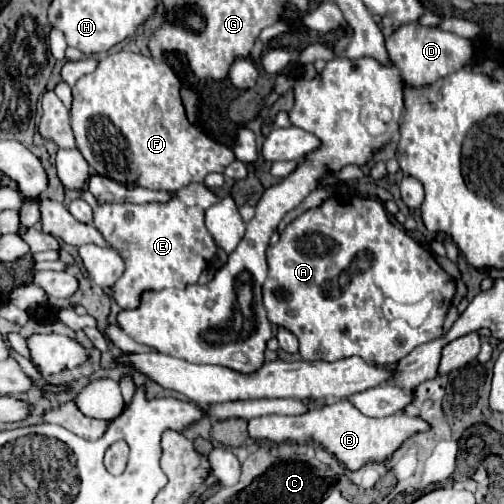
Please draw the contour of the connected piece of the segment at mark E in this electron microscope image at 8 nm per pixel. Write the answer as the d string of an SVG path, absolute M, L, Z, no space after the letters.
M187 184L187 192L175 194L167 202L149 202L149 204L103 204L93 210L93 224L103 234L103 238L111 244L113 250L123 258L125 272L113 284L113 300L121 308L135 308L135 300L143 290L163 290L163 288L185 288L187 284L195 284L199 274L207 268L211 258L217 252L217 246L205 228L203 216L205 210L217 204L219 198L205 184Z

